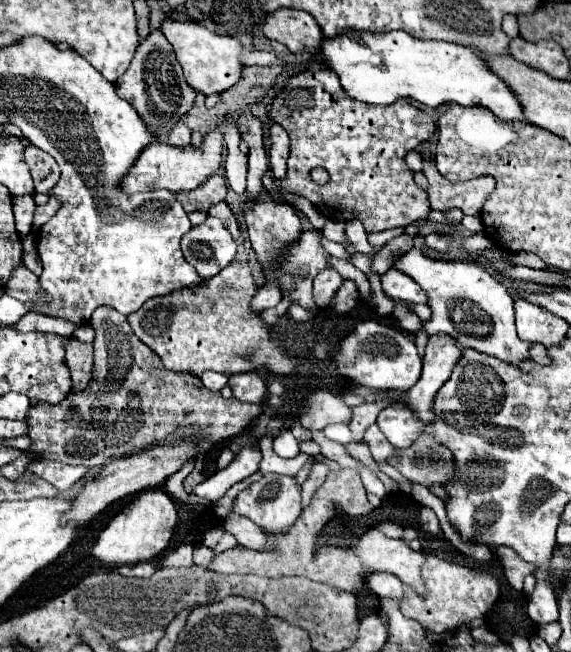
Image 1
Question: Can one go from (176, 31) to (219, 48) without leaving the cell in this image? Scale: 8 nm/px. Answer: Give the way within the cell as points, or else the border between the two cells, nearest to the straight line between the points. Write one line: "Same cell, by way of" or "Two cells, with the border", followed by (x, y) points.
Same cell, by way of (198, 32)

